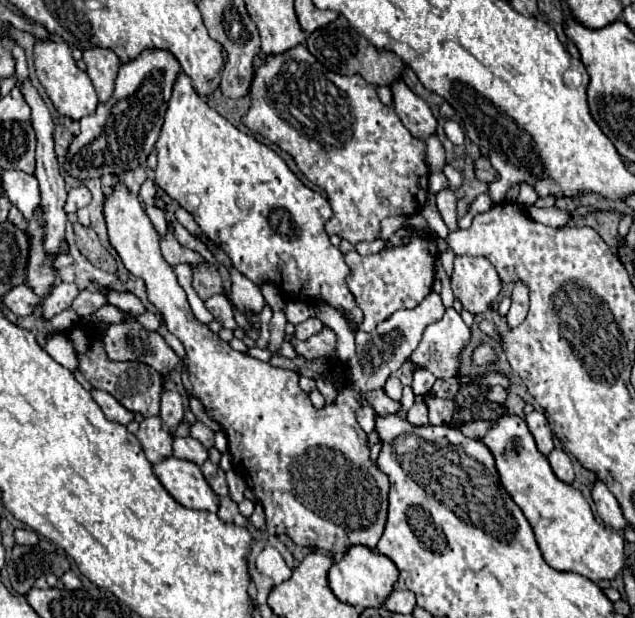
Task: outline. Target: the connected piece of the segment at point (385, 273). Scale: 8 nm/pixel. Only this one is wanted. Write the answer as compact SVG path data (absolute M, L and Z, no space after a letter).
M401 228L389 238L389 246L391 248L385 248L383 252L371 256L361 256L355 250L345 254L345 262L351 268L347 276L347 286L363 312L361 322L351 322L353 330L359 328L363 332L371 332L383 318L389 318L395 310L401 308L415 308L431 292L437 258L433 236L425 234L421 238L415 238Z

